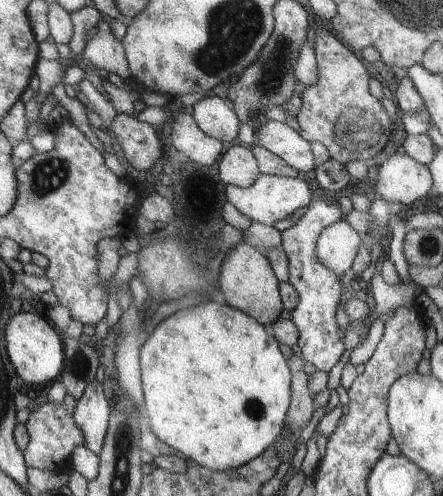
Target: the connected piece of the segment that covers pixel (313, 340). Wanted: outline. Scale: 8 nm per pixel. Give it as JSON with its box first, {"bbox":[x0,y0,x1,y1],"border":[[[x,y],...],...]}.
{"bbox":[281,195,344,374],"border":[[[322,195],[322,198],[316,196],[315,199],[311,200],[311,203],[308,205],[308,211],[300,220],[296,224],[293,224],[291,228],[282,232],[281,248],[288,255],[288,274],[290,274],[288,282],[298,291],[298,304],[296,304],[296,308],[291,312],[292,320],[295,321],[296,326],[299,328],[297,344],[300,346],[303,359],[314,364],[318,370],[322,370],[326,374],[336,366],[336,362],[340,360],[340,356],[344,352],[344,334],[338,330],[338,324],[336,324],[336,310],[338,310],[338,302],[340,302],[341,284],[339,281],[340,277],[319,260],[316,243],[324,228],[344,218],[342,210],[334,204],[334,200],[332,200],[330,195]]]}

